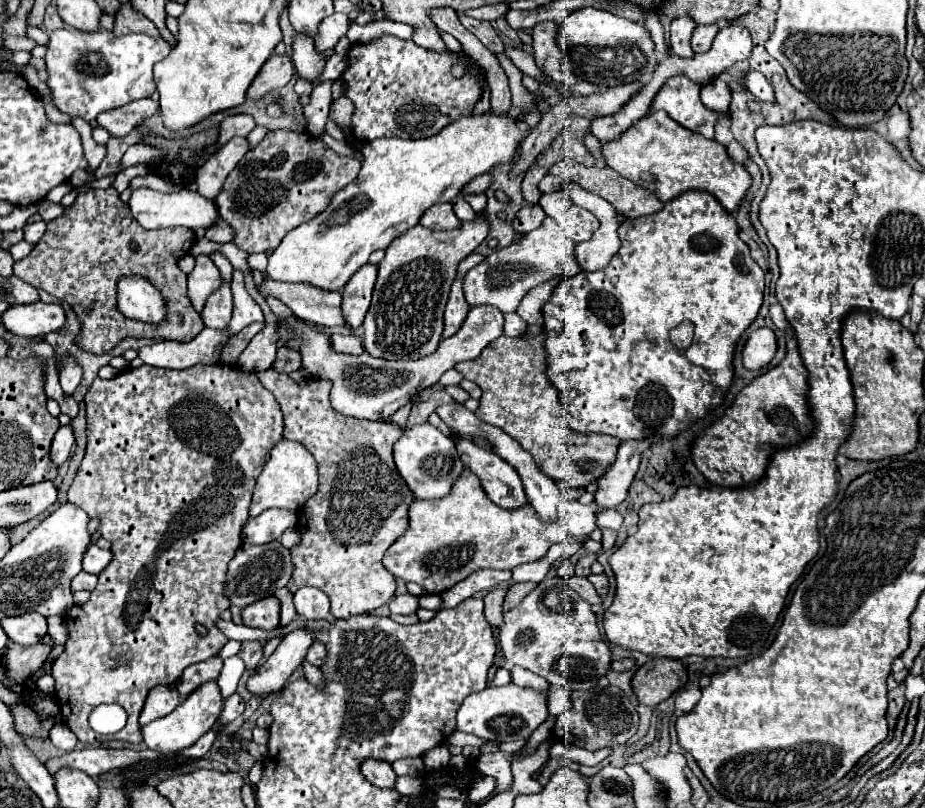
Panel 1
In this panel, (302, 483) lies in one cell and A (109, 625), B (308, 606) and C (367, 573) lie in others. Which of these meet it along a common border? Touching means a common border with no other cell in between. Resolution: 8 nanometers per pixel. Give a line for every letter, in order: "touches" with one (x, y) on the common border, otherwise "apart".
A: touches (258, 476)
B: apart
C: touches (316, 466)

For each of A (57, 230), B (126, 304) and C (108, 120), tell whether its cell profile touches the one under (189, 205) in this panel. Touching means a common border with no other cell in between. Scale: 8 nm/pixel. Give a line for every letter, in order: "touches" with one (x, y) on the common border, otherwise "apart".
A: touches (153, 229)
B: apart
C: apart

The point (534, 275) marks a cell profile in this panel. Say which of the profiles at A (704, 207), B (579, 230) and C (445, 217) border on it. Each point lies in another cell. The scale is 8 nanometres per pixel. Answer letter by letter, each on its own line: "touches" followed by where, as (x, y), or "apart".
A: touches (573, 275)
B: touches (563, 233)
C: apart

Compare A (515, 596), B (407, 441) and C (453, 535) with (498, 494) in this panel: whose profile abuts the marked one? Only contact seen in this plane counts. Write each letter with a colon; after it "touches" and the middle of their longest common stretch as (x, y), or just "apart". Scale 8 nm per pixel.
A: apart
B: touches (459, 455)
C: touches (487, 495)

